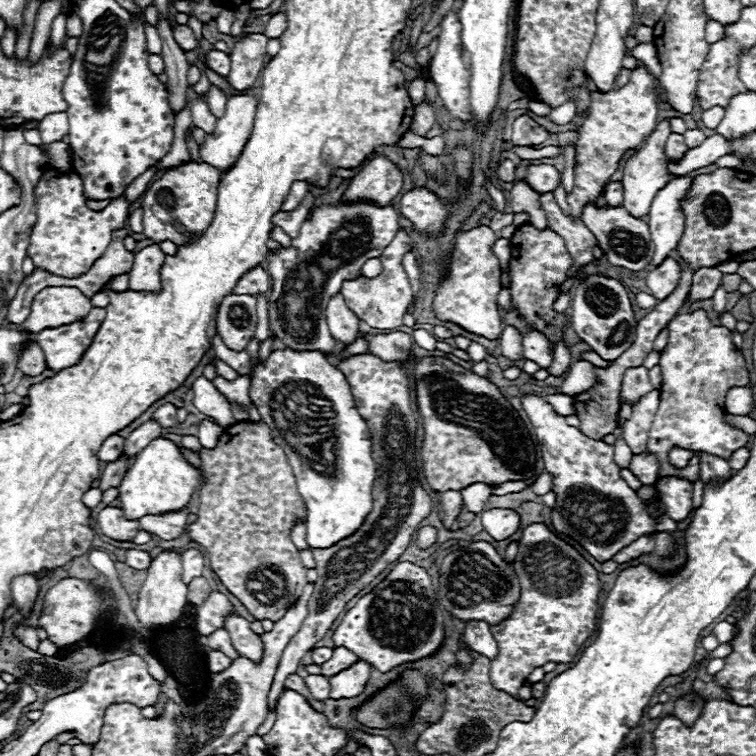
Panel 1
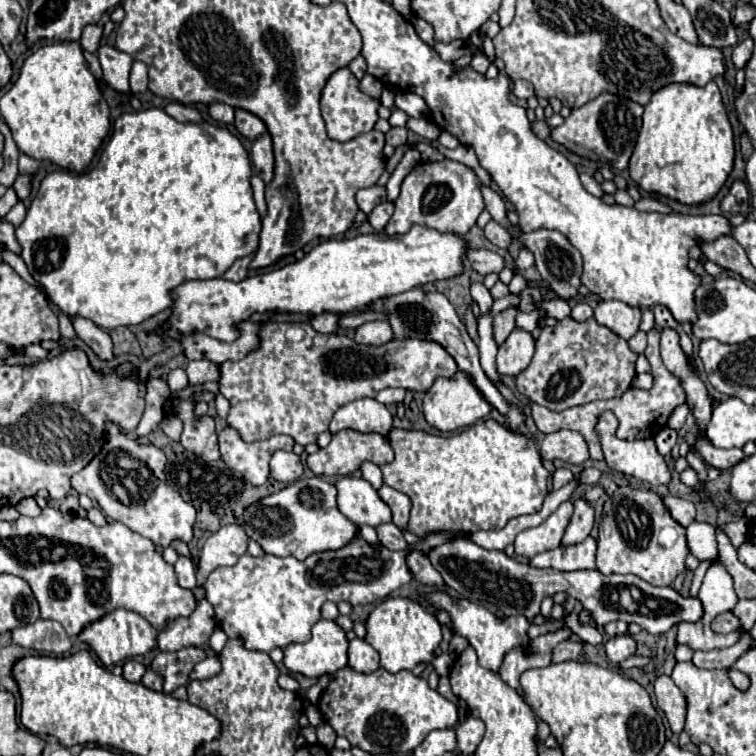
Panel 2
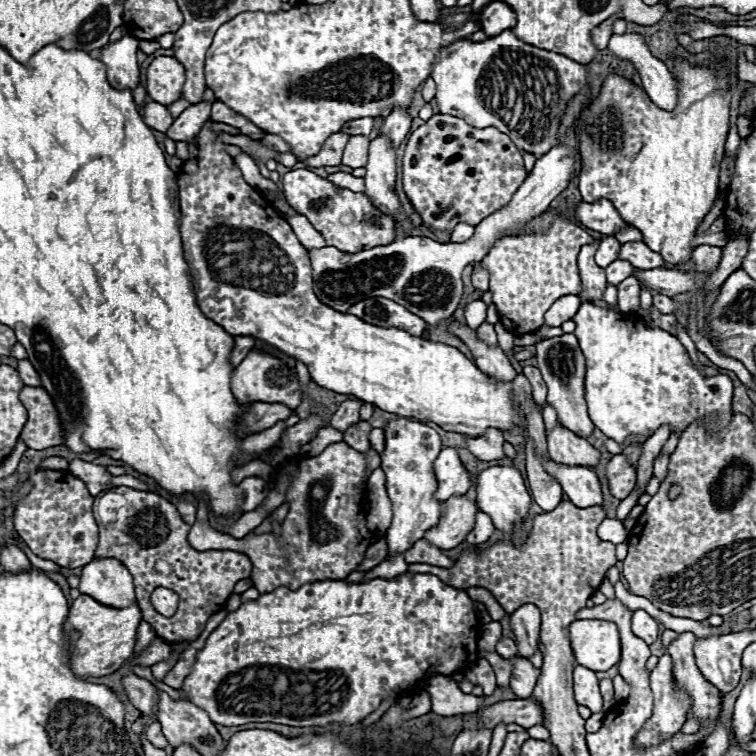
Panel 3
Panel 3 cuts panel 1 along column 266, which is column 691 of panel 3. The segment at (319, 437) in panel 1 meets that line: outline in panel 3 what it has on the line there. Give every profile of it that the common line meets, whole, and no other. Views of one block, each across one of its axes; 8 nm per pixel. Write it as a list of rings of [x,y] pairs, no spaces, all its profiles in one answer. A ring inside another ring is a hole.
[[[582,304],[576,312],[576,338],[586,356],[586,404],[594,426],[618,444],[632,434],[642,436],[642,442],[622,448],[632,466],[638,466],[644,442],[664,424],[670,432],[684,432],[696,420],[714,414],[712,430],[718,434],[728,428],[734,414],[731,379],[721,373],[704,377],[672,334],[644,326],[640,316]]]

